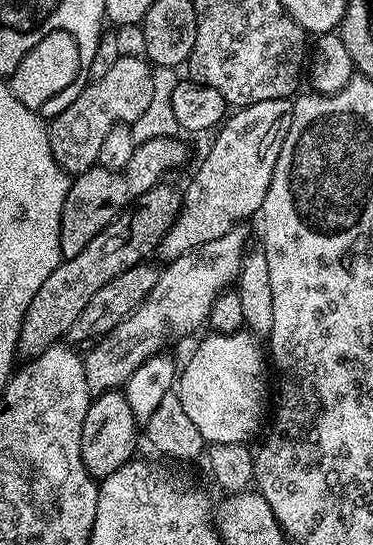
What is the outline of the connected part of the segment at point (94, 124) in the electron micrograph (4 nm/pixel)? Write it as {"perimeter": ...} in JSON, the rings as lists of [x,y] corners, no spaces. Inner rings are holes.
{"perimeter":[[[119,56],[113,68],[96,81],[88,80],[81,95],[65,107],[57,116],[50,118],[47,134],[57,163],[68,175],[78,175],[92,168],[97,162],[98,151],[105,135],[115,125],[132,123],[148,111],[157,87],[153,65],[143,57]]]}

